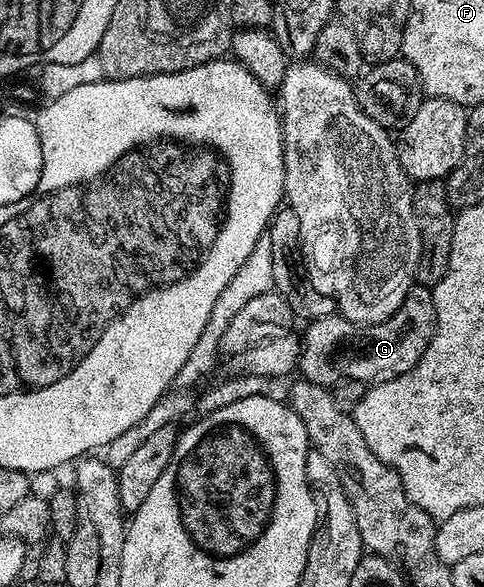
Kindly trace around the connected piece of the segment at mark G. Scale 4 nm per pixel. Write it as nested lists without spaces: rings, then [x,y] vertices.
[[[415,285],[400,309],[379,323],[353,323],[337,313],[313,320],[301,340],[302,355],[297,370],[301,378],[327,389],[345,380],[358,380],[367,385],[383,383],[408,373],[418,364],[432,341],[437,324],[433,290]]]

